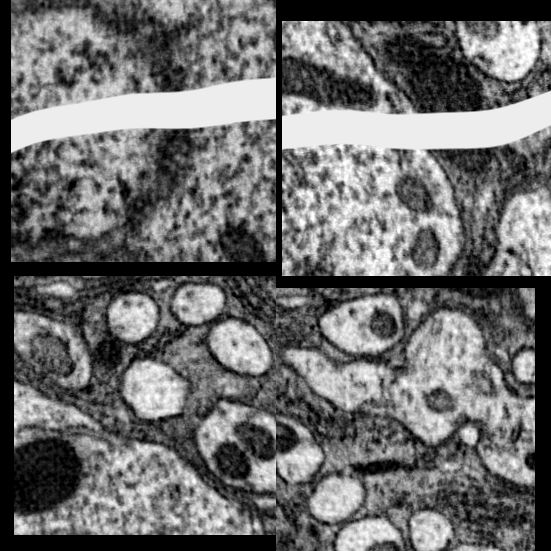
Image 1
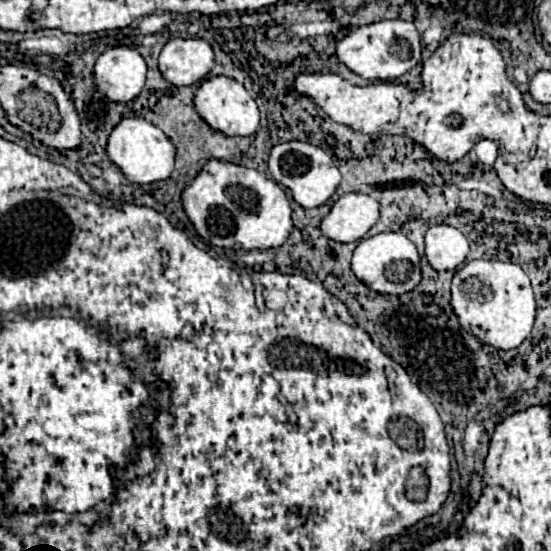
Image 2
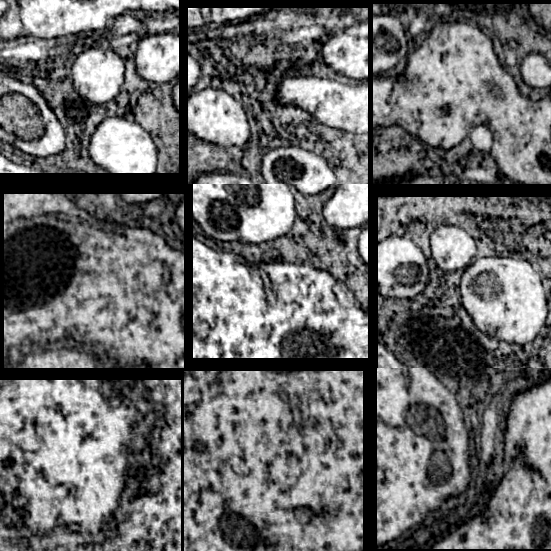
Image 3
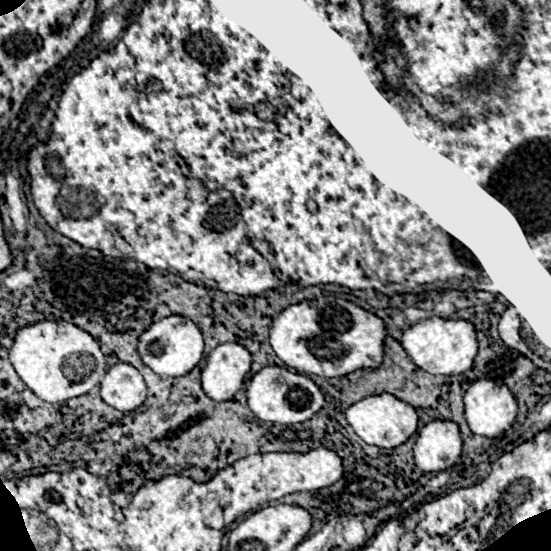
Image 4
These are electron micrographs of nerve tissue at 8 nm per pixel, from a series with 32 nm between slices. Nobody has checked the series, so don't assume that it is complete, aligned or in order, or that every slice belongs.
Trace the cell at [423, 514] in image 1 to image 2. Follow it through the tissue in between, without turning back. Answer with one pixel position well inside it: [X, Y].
[446, 248]

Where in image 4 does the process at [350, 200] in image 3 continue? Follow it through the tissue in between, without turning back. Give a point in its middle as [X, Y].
[228, 364]

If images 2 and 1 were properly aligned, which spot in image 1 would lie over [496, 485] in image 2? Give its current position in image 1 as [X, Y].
[505, 250]

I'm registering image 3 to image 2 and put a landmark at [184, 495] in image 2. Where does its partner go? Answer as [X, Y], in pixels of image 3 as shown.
[195, 504]

